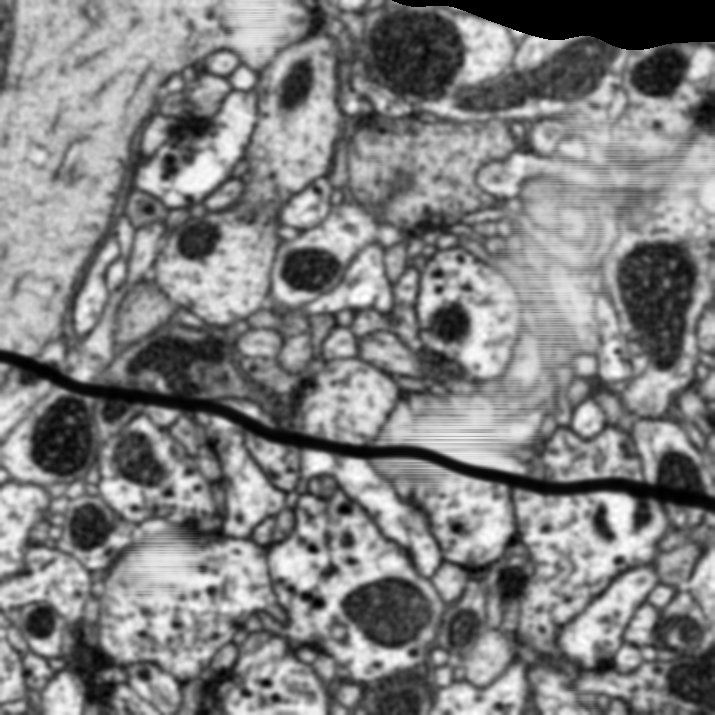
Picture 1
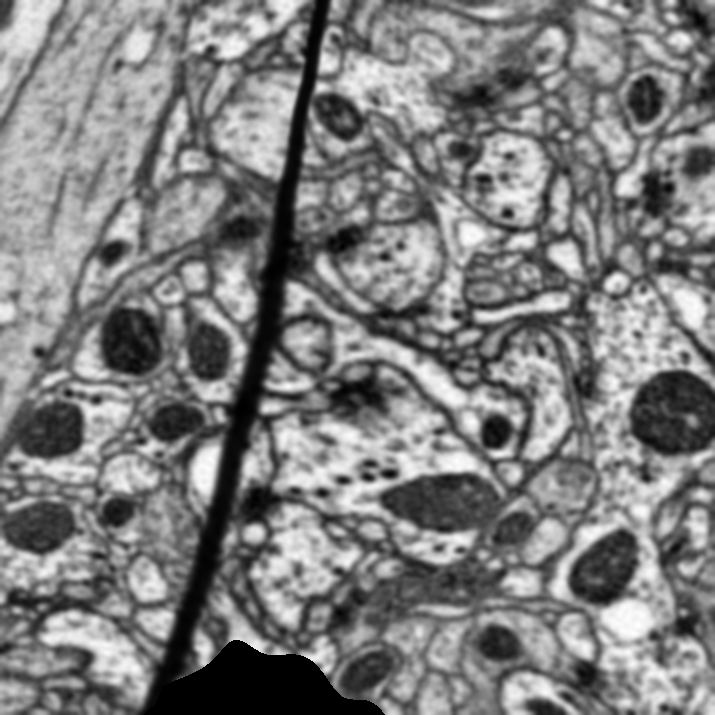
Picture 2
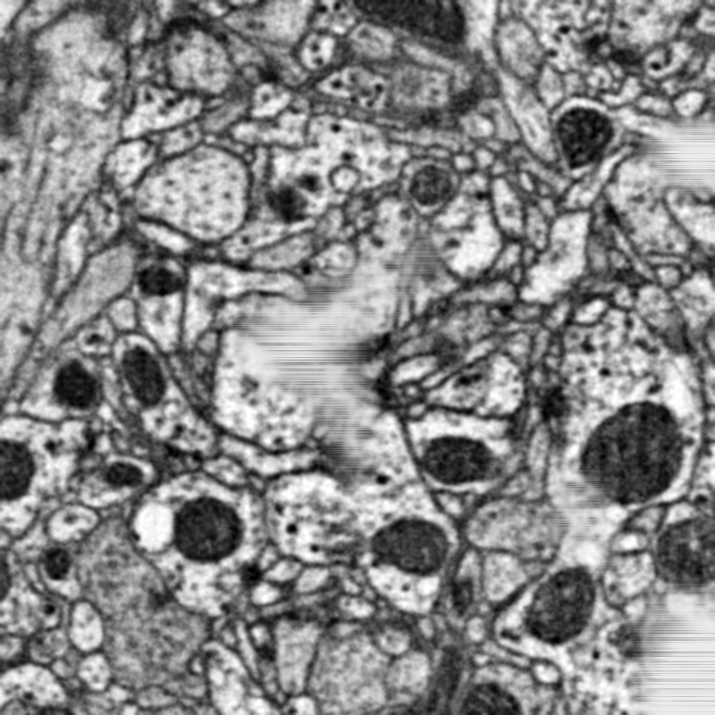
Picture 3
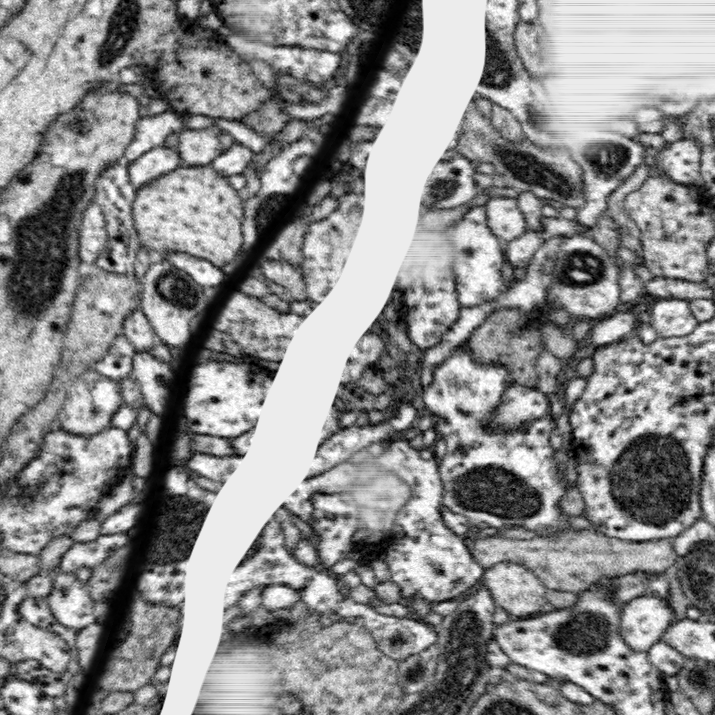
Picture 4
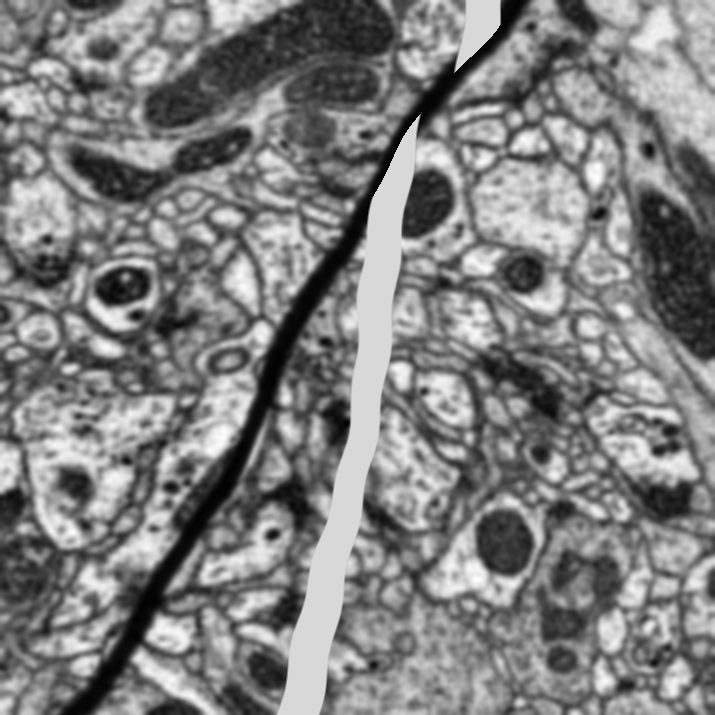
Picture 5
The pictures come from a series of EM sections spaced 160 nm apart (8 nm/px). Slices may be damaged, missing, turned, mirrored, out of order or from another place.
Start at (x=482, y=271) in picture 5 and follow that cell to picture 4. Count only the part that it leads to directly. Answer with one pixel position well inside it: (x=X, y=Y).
(x=203, y=273)

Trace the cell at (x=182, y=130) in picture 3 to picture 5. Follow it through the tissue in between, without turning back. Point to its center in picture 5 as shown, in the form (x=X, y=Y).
(x=491, y=131)

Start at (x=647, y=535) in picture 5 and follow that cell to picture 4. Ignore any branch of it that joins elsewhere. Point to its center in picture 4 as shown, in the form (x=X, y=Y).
(x=20, y=567)

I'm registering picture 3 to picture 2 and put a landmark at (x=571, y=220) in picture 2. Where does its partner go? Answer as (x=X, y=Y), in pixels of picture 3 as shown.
(x=536, y=254)

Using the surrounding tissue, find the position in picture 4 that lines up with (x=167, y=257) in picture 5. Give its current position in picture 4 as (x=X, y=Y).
(x=552, y=245)

